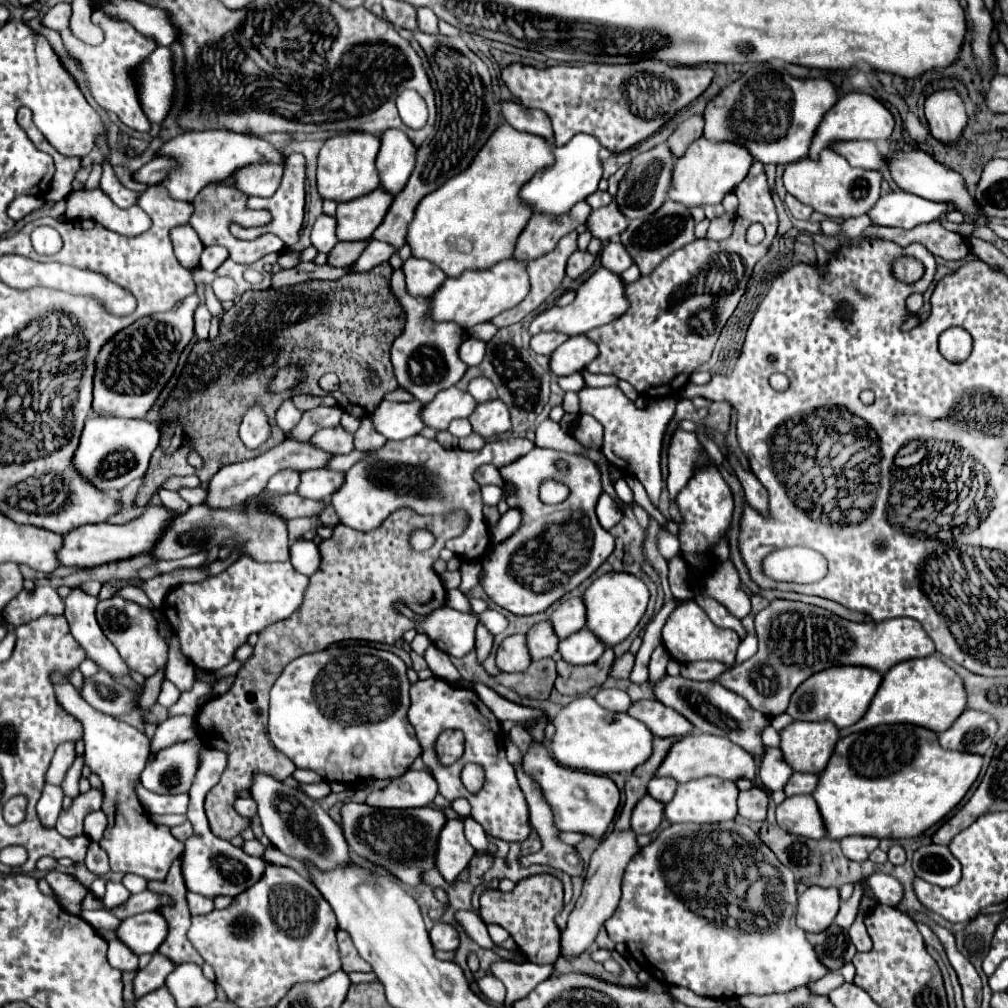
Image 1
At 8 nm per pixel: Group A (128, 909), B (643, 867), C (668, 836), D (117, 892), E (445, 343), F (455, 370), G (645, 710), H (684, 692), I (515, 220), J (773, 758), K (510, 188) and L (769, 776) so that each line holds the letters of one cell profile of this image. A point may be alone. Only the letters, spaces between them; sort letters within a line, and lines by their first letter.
A
B C
D
E F
G
H
I K
J L

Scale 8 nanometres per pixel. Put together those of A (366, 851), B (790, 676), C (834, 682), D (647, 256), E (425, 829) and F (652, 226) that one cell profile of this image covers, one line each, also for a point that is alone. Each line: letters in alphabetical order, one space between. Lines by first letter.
A E
B
C
D F

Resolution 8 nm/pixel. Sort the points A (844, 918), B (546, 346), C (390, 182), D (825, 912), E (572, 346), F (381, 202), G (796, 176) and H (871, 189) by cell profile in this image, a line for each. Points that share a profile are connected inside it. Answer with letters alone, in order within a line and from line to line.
A
B
C
D
E
F
G H

